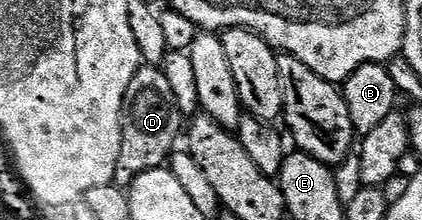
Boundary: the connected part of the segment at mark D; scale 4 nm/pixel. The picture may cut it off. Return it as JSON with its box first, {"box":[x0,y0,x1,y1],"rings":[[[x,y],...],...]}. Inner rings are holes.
{"box":[114,64,185,190],"rings":[[[145,64],[134,75],[130,87],[126,87],[126,95],[122,99],[120,112],[122,147],[118,151],[114,182],[117,187],[127,190],[134,183],[134,179],[138,179],[138,175],[161,168],[177,148],[176,140],[179,137],[181,140],[185,125],[185,114],[176,106],[174,91],[170,91],[170,83],[166,83],[163,68]]]}

